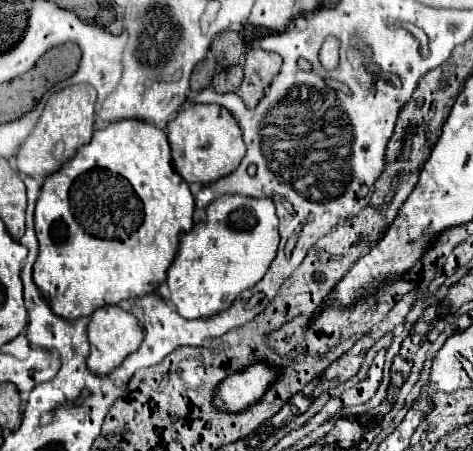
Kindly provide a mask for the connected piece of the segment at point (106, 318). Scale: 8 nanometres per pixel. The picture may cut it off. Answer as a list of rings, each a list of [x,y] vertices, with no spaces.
[[[105,305],[91,315],[91,321],[87,325],[87,337],[91,343],[91,355],[87,357],[89,371],[95,375],[109,375],[123,363],[129,353],[133,353],[141,345],[143,329],[129,311],[123,311],[119,305]]]

